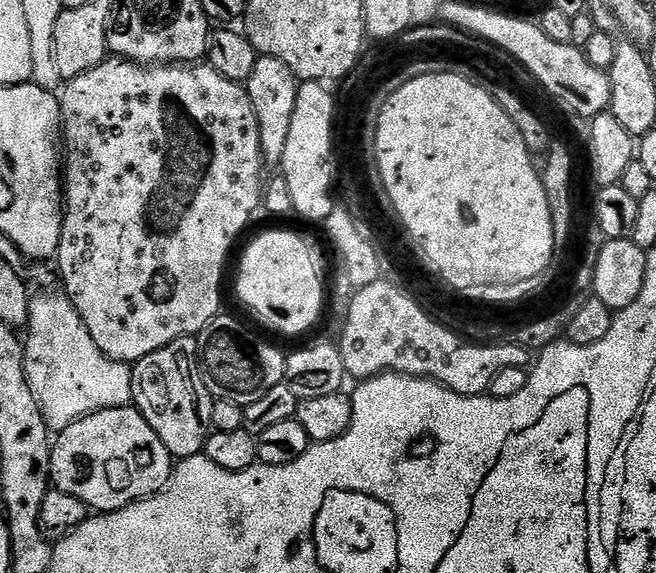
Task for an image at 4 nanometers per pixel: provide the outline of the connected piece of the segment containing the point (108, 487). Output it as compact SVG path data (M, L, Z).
M102 406L98 411L63 428L52 444L51 483L66 494L74 494L74 498L82 498L86 507L96 514L116 512L135 500L156 495L167 488L173 471L174 458L170 450L162 446L162 438L154 434L154 426L146 422L135 406Z

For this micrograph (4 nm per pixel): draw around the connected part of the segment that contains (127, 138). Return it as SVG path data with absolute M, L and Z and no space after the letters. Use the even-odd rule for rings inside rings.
M109 58L102 61L94 70L86 70L86 74L78 74L78 78L67 81L59 93L60 98L60 123L62 125L62 183L64 185L64 221L62 222L62 238L58 242L58 250L54 257L54 264L60 267L60 280L64 283L63 295L68 297L69 302L78 310L82 322L86 322L86 330L90 330L90 338L94 338L94 346L102 350L102 354L111 360L122 360L125 364L135 365L137 360L146 358L146 354L154 354L154 350L162 350L170 342L174 342L183 336L196 336L208 324L221 315L220 309L220 283L224 280L224 263L236 244L236 239L244 232L244 227L252 220L256 208L261 207L264 189L266 187L266 165L262 146L258 138L258 118L254 118L254 106L250 106L248 90L244 84L234 82L230 78L222 78L218 70L214 70L207 62L193 62L191 64L157 64L149 66L138 64L134 60L123 58Z

